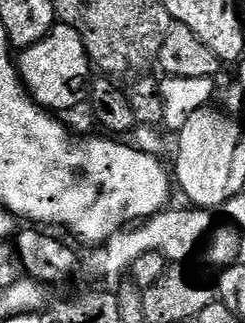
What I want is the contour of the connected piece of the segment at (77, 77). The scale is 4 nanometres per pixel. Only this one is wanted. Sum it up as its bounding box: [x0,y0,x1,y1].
[17,26,93,112]

